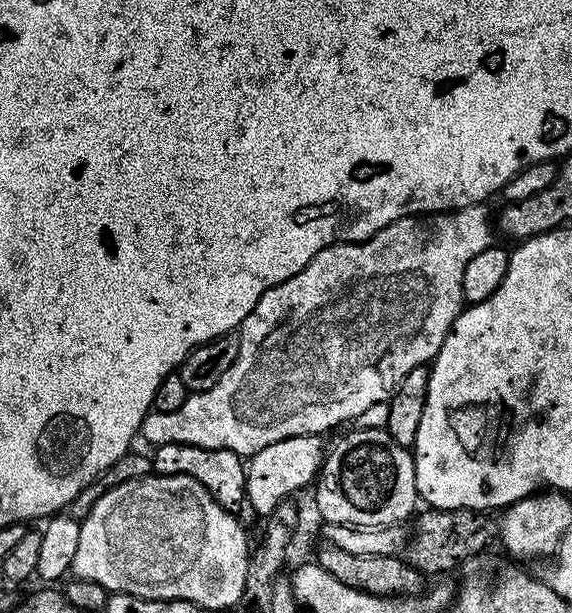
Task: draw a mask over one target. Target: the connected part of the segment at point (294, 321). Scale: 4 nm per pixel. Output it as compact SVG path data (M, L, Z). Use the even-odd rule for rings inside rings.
M470 204L467 208L456 208L453 212L403 216L400 220L395 220L389 226L385 226L381 231L373 233L367 240L336 242L323 248L303 269L297 274L293 274L293 278L289 278L285 282L265 290L265 294L261 294L257 306L253 306L251 313L243 319L243 323L237 329L239 353L233 366L229 366L229 370L225 370L225 374L221 374L221 382L217 382L217 386L213 386L213 390L188 395L185 406L181 406L181 410L148 412L143 420L142 439L147 439L151 446L192 444L202 448L227 448L238 456L250 458L255 452L263 450L270 443L281 442L282 439L288 439L291 436L326 434L325 432L330 428L337 427L342 420L353 422L357 418L357 414L365 414L365 410L369 410L369 406L377 406L377 402L390 401L397 386L401 386L405 374L409 374L409 370L417 370L434 361L449 334L451 323L465 307L461 290L461 274L475 255L481 254L481 250L490 248L493 244L493 240L491 240L493 216L492 213L490 216L485 209L483 204Z

